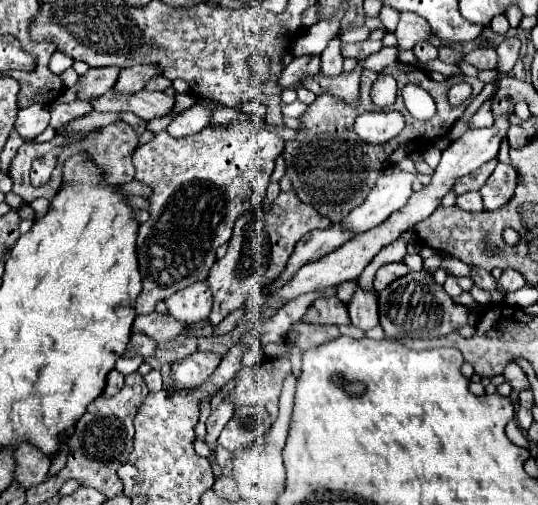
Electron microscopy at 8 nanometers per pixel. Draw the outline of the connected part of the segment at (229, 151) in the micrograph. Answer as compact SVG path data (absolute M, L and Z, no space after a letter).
M266 119L236 121L230 125L212 125L196 135L174 139L168 131L156 133L150 143L144 143L132 153L136 167L134 179L148 183L154 193L150 195L150 219L138 229L138 263L142 273L142 293L136 299L138 313L152 313L156 301L170 297L178 289L208 277L210 267L216 261L216 249L228 243L234 221L248 209L262 205L266 187L274 171L276 157L284 151L284 139Z

